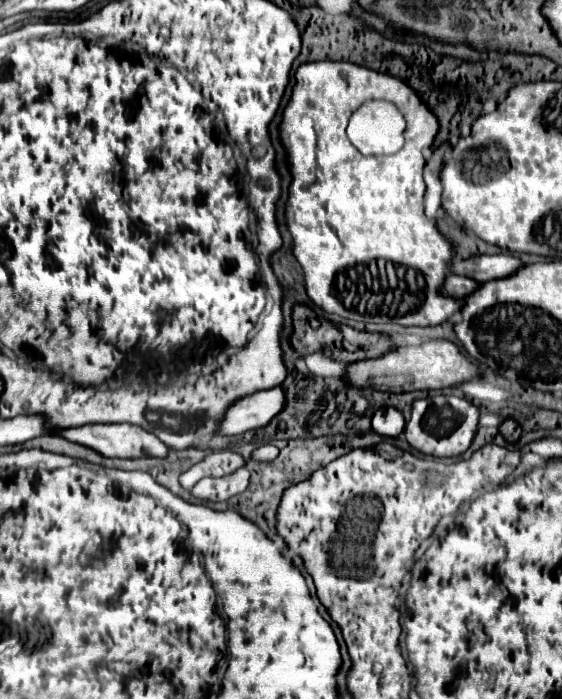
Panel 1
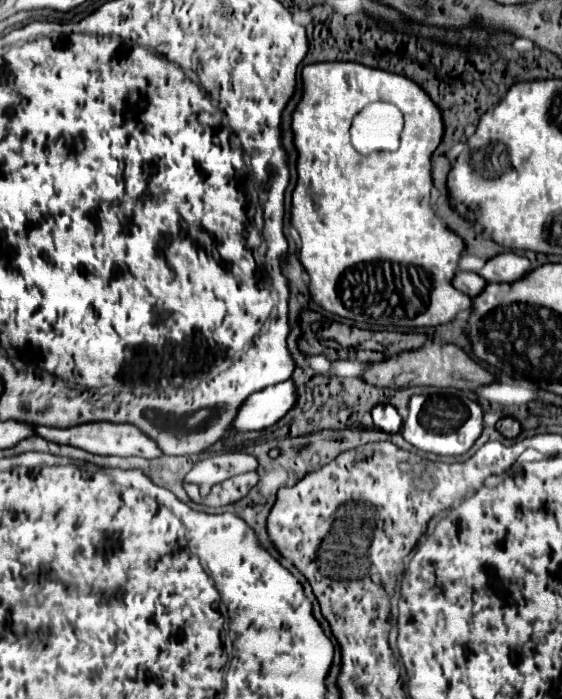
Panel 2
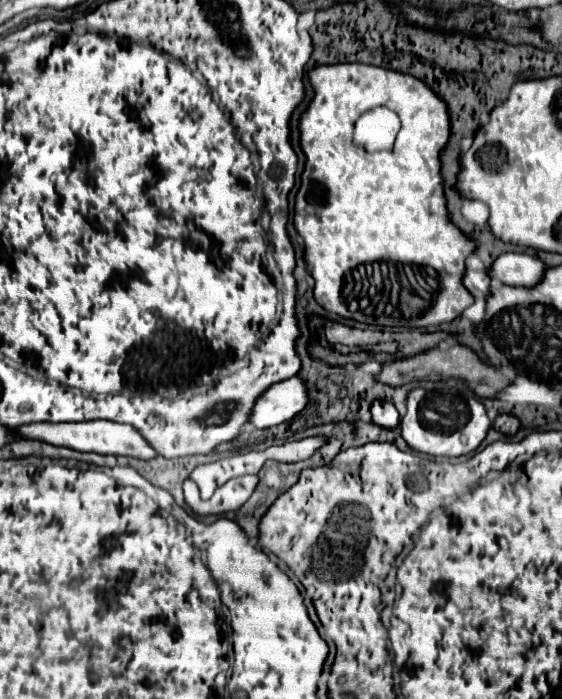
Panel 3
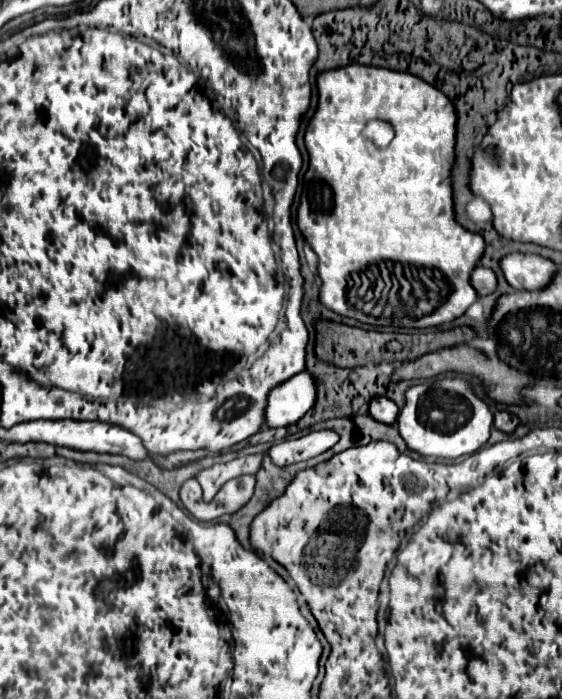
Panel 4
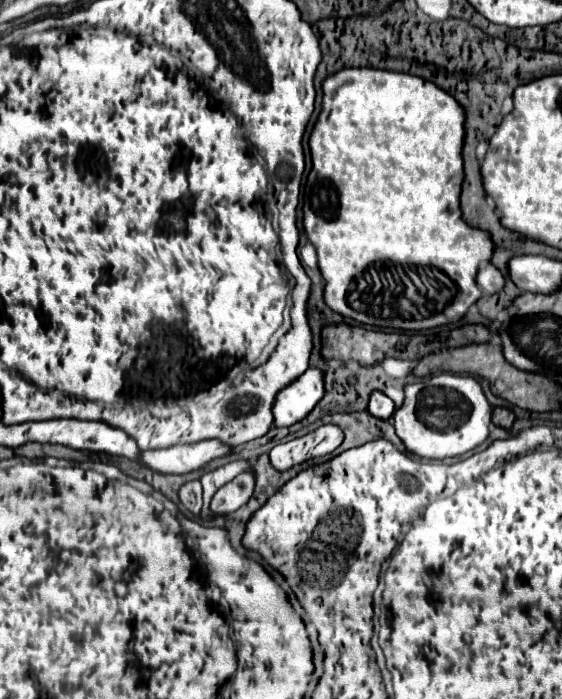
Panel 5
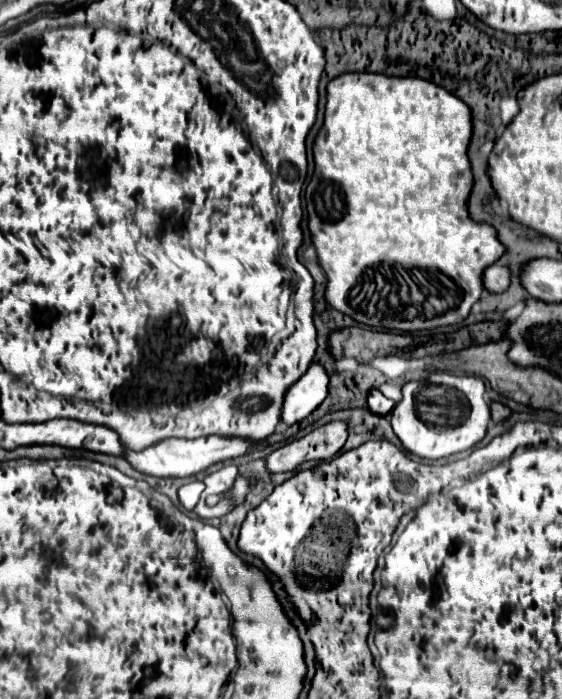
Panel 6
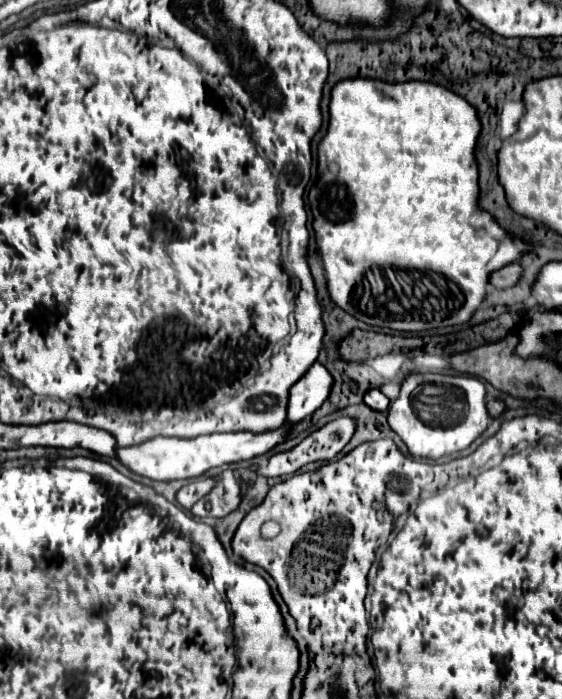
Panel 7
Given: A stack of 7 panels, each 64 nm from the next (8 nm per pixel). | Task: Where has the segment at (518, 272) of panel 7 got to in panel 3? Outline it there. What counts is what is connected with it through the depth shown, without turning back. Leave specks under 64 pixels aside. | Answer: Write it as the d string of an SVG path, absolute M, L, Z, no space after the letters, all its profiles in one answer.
M466 270L464 286L472 292L474 298L486 298L490 294L492 278L486 270Z

